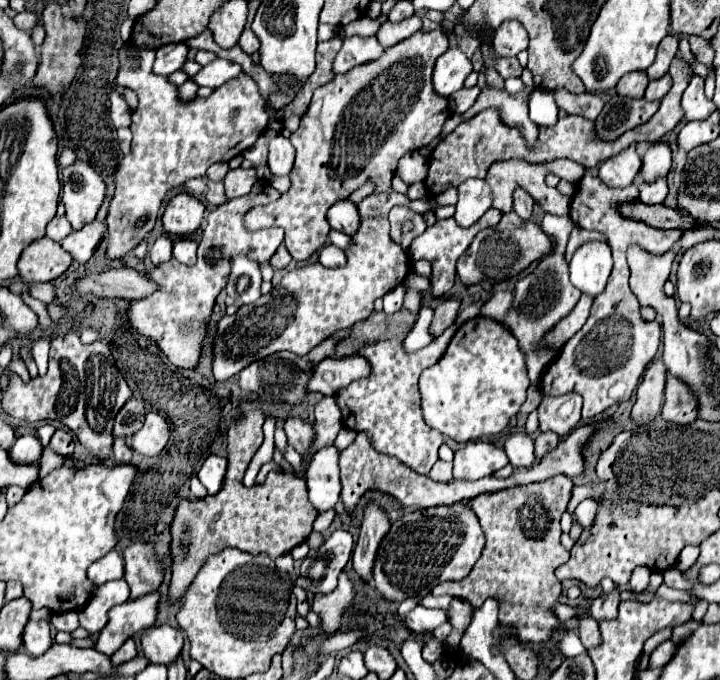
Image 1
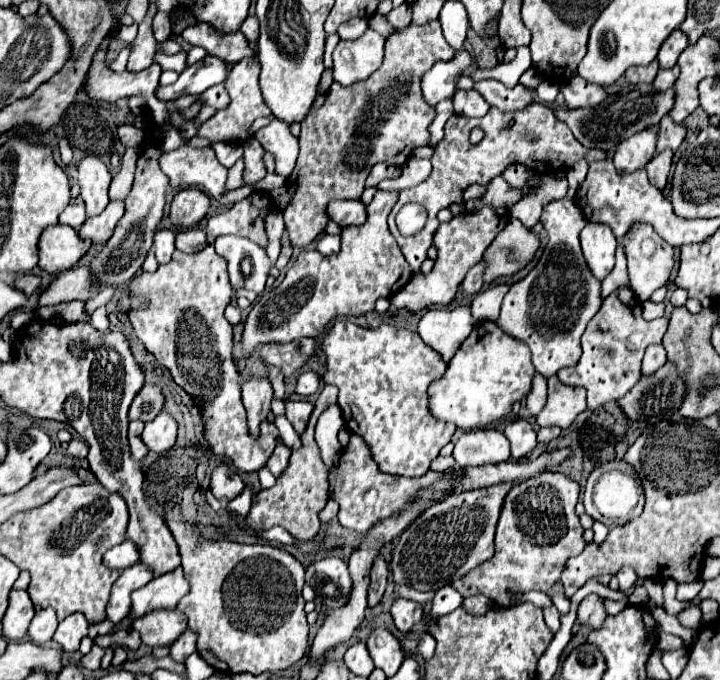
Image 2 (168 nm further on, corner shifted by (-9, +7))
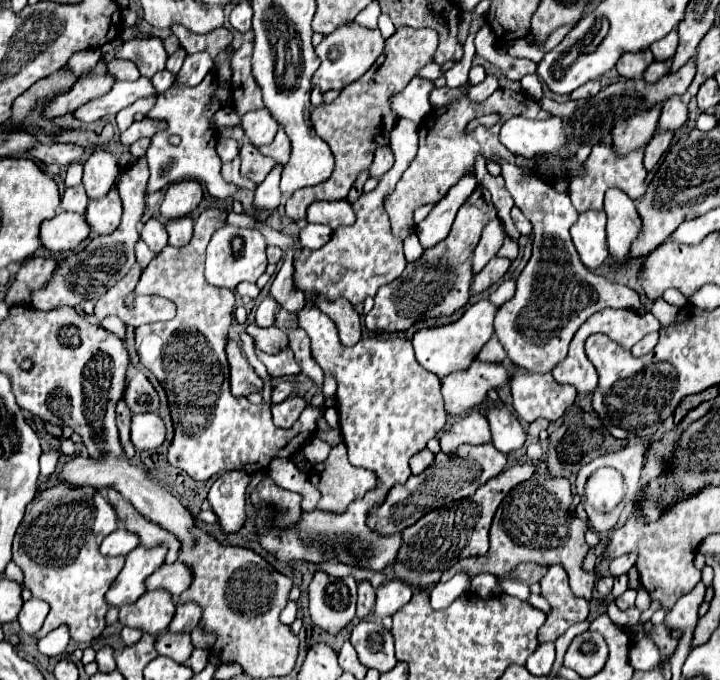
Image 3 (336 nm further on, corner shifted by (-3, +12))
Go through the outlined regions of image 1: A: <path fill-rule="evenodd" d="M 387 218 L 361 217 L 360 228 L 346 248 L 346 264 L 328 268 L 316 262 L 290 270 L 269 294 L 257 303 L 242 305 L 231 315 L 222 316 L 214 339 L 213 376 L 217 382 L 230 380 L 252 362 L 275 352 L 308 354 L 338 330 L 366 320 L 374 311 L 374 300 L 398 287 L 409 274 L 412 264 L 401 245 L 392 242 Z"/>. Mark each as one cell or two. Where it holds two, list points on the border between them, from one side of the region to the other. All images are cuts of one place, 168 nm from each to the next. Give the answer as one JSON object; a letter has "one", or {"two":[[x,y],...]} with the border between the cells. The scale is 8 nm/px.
{"A":"one"}

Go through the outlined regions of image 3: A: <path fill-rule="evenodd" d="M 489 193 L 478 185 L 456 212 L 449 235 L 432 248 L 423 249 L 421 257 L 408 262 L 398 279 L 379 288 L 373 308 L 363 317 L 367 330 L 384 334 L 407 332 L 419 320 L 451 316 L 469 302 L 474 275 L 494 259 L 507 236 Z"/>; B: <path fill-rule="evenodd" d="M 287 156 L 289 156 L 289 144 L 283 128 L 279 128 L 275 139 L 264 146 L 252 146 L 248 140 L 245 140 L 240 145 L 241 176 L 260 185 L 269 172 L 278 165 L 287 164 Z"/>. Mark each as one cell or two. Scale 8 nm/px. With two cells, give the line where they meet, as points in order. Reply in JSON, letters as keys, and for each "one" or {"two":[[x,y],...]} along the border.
{"A":{"two":[[496,217],[491,218],[483,226],[472,253],[471,268],[474,274]]},"B":{"two":[[258,147],[262,153],[271,156],[278,164]]}}

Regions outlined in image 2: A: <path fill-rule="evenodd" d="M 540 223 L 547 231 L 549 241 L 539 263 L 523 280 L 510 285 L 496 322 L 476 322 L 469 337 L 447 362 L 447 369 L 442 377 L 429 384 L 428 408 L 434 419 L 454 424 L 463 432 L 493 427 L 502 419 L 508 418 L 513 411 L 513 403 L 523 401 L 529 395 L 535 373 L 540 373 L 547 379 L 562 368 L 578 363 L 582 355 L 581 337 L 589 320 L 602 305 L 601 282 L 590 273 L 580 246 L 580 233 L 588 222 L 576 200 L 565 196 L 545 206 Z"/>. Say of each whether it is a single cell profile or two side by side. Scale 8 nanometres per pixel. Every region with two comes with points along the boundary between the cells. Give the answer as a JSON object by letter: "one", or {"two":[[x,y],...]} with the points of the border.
{"A":{"two":[[496,322],[504,332],[522,340],[527,345],[530,352],[530,360],[536,372]]}}

